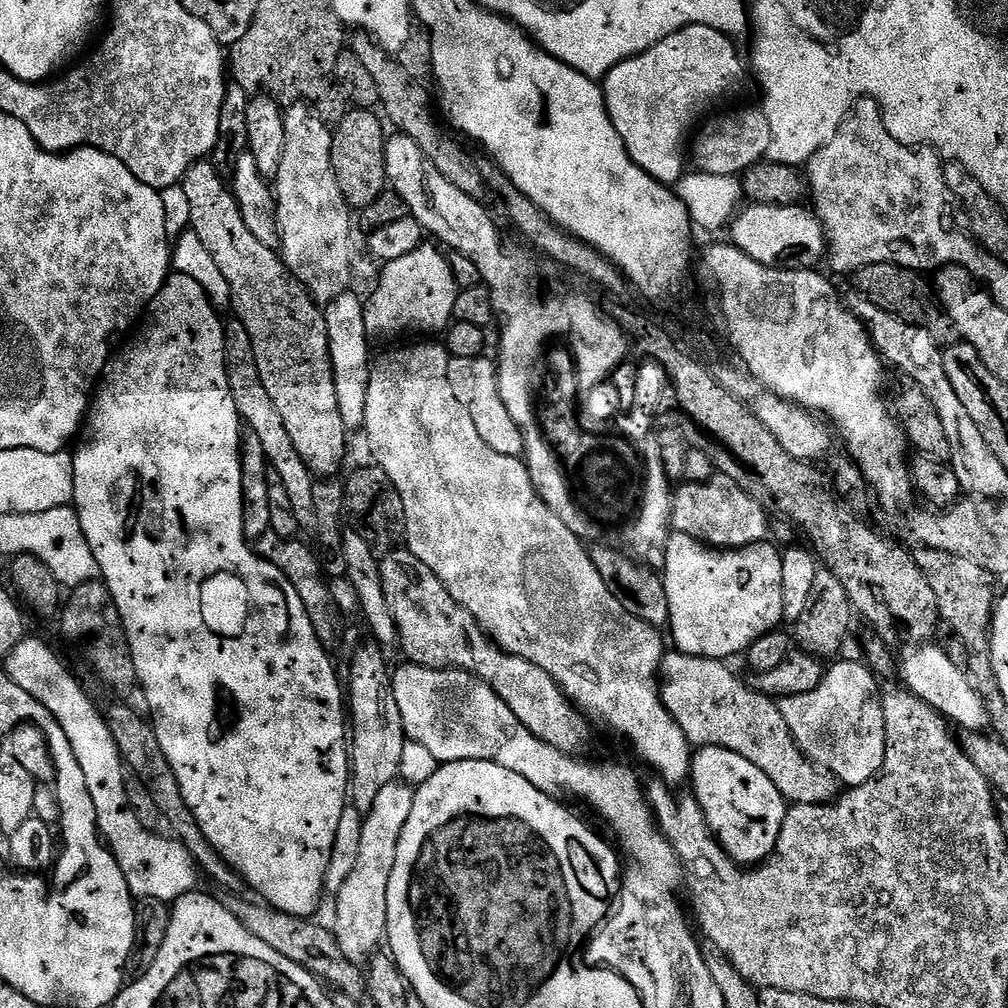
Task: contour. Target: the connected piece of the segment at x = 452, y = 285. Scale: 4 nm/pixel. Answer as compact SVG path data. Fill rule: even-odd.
M425 242L402 258L387 261L383 268L372 297L367 297L364 305L369 341L396 340L399 336L428 338L431 332L443 333L453 323L458 289L448 257L435 243Z

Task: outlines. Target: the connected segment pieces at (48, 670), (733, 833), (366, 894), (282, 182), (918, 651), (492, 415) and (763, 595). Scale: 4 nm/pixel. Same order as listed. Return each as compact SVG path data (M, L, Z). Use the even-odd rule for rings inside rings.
M28 634L18 642L18 646L14 646L14 650L10 650L10 654L3 661L2 668L15 684L22 686L22 690L30 694L30 698L42 702L42 706L54 716L58 726L62 726L66 739L70 741L70 750L74 750L74 758L78 758L78 766L82 766L82 775L86 777L86 790L90 790L90 799L93 800L96 811L96 827L103 843L107 845L113 858L118 862L133 897L136 900L158 898L175 902L186 893L197 891L198 869L186 846L182 846L175 838L168 839L169 841L163 840L155 831L144 829L128 808L123 785L126 769L123 760L120 759L118 746L114 742L114 734L110 734L107 719L92 705L91 698L80 689L79 682L72 677L71 670L60 661L59 654L54 652L46 641Z
M700 748L692 757L691 784L691 791L700 803L712 835L727 856L740 866L755 866L771 856L776 849L778 834L782 830L782 822L789 805L782 798L782 794L778 794L774 782L770 782L770 778L766 778L766 774L762 774L762 770L754 766L754 762L746 762L742 754L734 754L725 748Z
M397 782L382 786L374 798L374 806L370 806L363 816L351 806L345 806L342 810L330 864L326 866L324 886L329 893L340 892L336 896L334 931L342 954L353 965L363 965L377 951L379 944L376 943L385 939L388 930L386 894L390 874L394 870L394 858L398 858L400 835L410 819L410 810L414 810L415 797L413 785ZM360 820L364 820L364 825Z
M287 105L286 150L274 181L279 253L289 272L321 306L349 291L352 280L352 216L338 190L332 165L332 132L309 105Z
M929 642L923 646L916 646L905 660L902 660L903 683L908 691L913 692L918 698L922 698L939 712L945 720L953 725L961 724L961 729L970 732L979 732L989 727L988 711L981 698L972 688L972 682L968 679L965 669L960 668L940 648L935 648L935 643Z
M481 354L474 358L451 357L448 362L448 381L450 390L454 390L454 398L466 406L466 414L470 414L474 422L474 430L478 430L478 438L490 446L498 454L523 457L526 449L524 439L514 426L514 418L510 418L510 410L506 410L506 402L502 402L502 394L498 390L496 364L488 361L487 355Z
M673 531L668 538L668 549L666 550L666 562L662 569L662 577L666 590L666 598L670 602L670 633L672 640L679 651L690 654L691 656L705 656L711 660L727 661L728 656L736 656L747 653L749 646L758 638L762 638L768 632L775 632L781 627L783 616L782 602L782 552L778 547L771 548L768 542L751 544L739 550L717 550L707 544L700 543L684 533Z

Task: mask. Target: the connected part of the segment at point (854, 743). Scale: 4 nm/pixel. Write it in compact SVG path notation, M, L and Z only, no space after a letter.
M841 659L841 664L833 663L825 671L822 682L810 694L785 696L779 701L782 718L790 726L790 734L802 754L814 764L819 764L825 772L831 772L841 785L857 788L880 775L880 768L886 758L886 722L882 714L880 696L876 692L877 677L867 663L855 664L852 660Z

